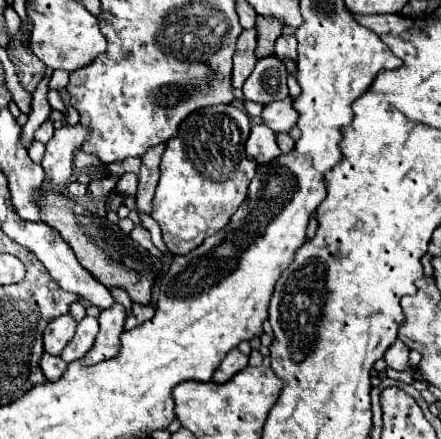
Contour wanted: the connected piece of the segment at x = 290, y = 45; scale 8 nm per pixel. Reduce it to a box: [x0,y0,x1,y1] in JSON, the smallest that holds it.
[275,36,297,60]

